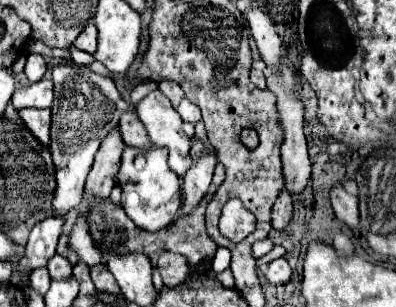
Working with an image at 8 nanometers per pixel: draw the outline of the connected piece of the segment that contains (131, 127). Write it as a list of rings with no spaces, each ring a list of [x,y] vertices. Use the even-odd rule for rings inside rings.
[[[128,112],[122,114],[122,118],[120,118],[120,134],[122,134],[122,138],[124,138],[124,142],[128,146],[146,148],[146,150],[152,148],[152,142],[148,138],[148,132],[146,132],[144,124],[134,114],[128,114]]]

